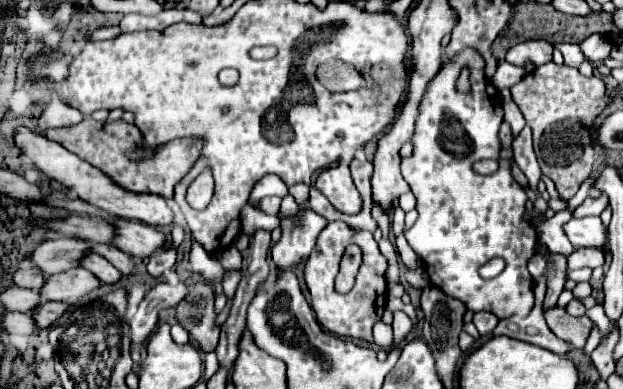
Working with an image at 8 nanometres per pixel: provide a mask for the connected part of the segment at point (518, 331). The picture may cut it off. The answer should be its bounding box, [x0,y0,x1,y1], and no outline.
[495,274,573,356]

